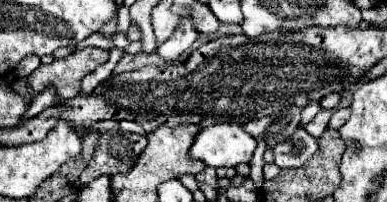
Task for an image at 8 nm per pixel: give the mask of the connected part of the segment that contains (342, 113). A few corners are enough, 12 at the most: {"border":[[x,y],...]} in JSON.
{"border":[[339,107],[333,113],[329,127],[339,127],[349,119],[351,109]]}

